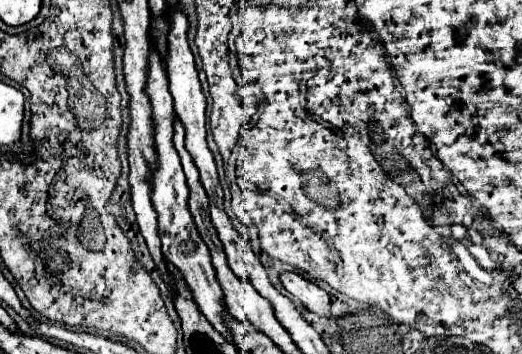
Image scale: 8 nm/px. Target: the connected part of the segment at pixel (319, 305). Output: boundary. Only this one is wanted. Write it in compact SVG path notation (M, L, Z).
M291 270L291 272L281 272L279 280L283 284L283 288L287 292L291 292L295 298L299 298L303 302L303 306L319 316L329 314L331 310L331 298L329 294L319 288L317 284L313 284L311 280L307 280L305 276L301 276L299 272Z

